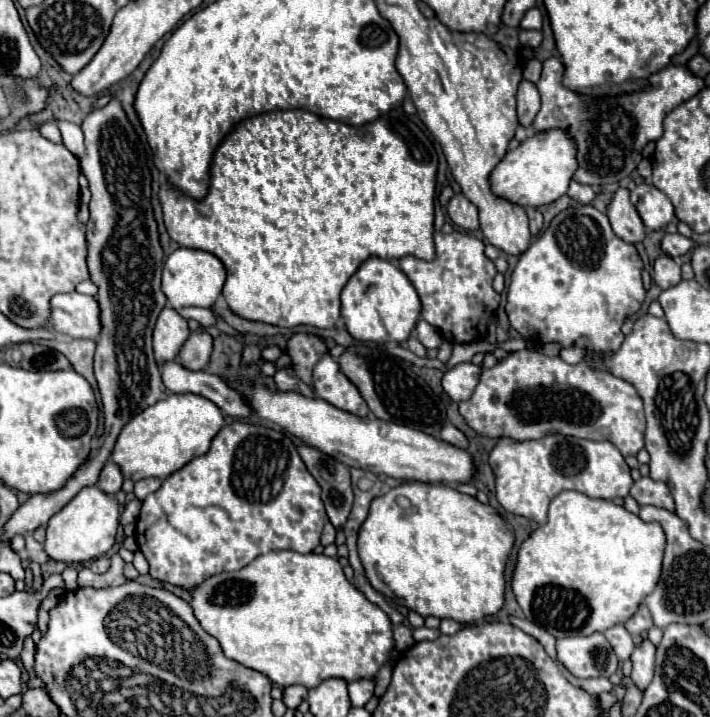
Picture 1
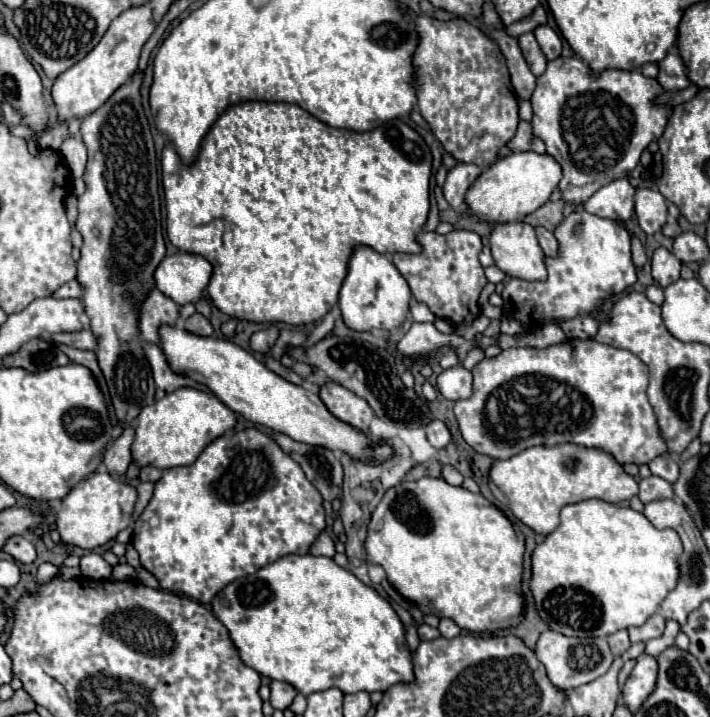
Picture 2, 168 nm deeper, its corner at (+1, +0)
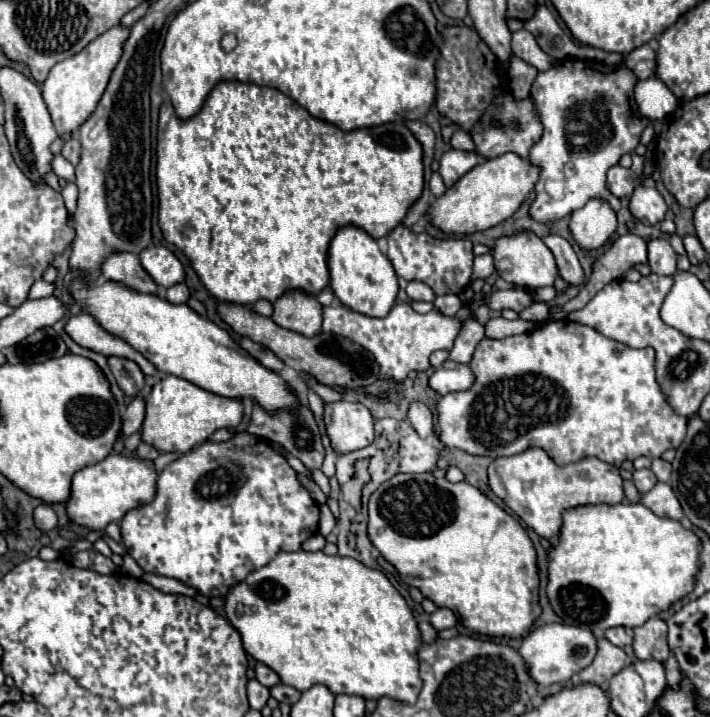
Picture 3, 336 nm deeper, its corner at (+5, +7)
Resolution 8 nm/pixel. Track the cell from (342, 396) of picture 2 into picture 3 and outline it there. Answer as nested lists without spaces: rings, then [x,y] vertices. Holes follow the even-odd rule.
[[[337,401],[325,405],[323,421],[335,453],[345,455],[373,443],[373,417],[361,403]]]

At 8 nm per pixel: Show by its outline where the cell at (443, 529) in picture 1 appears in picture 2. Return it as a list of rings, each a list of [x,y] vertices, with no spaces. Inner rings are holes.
[[[443,478],[401,482],[389,488],[377,504],[369,522],[365,552],[367,562],[381,566],[395,590],[415,602],[423,614],[451,618],[459,628],[469,632],[495,632],[515,626],[521,620],[525,539],[509,518],[481,494],[455,488]]]

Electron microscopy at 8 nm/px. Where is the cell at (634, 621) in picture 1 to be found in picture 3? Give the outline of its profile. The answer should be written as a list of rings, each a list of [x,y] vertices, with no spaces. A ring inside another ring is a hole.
[[[651,617],[645,625],[635,627],[635,641],[633,651],[637,661],[659,661],[665,663],[669,657],[669,645],[667,645],[667,625],[659,617]]]

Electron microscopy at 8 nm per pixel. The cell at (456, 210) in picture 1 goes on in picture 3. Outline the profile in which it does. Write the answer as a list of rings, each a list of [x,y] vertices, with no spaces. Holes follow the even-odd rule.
[[[449,149],[441,157],[441,177],[447,187],[451,187],[457,179],[461,179],[467,171],[471,171],[479,163],[479,157],[473,151],[457,151]]]

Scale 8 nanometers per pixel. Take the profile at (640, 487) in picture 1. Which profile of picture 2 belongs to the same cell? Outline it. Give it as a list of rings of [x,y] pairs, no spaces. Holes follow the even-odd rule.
[[[649,476],[649,478],[643,478],[639,482],[639,500],[643,504],[647,502],[653,502],[653,500],[667,500],[667,498],[675,498],[675,492],[673,492],[673,486],[659,478],[659,476]]]

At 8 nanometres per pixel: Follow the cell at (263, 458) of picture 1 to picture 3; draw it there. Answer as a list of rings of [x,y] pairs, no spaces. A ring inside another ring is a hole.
[[[237,433],[233,439],[229,439],[225,443],[205,443],[201,449],[189,451],[189,453],[181,455],[177,461],[173,461],[169,467],[165,467],[157,479],[157,497],[151,503],[129,511],[121,519],[121,537],[123,537],[123,545],[125,545],[127,553],[137,561],[137,565],[145,573],[157,573],[163,577],[179,579],[191,587],[197,587],[199,593],[205,597],[223,597],[223,595],[227,595],[229,587],[243,581],[251,571],[265,567],[279,551],[299,551],[301,543],[317,533],[317,525],[319,525],[319,507],[311,499],[309,491],[297,481],[297,473],[291,469],[287,459],[283,455],[279,455],[279,451],[269,441],[249,435],[249,433]]]

